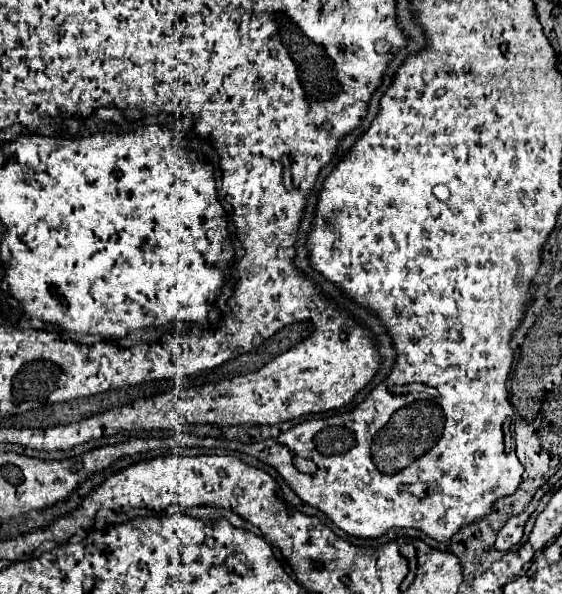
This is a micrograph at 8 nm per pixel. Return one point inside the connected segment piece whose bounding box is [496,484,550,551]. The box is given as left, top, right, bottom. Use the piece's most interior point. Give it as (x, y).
(512, 532)

